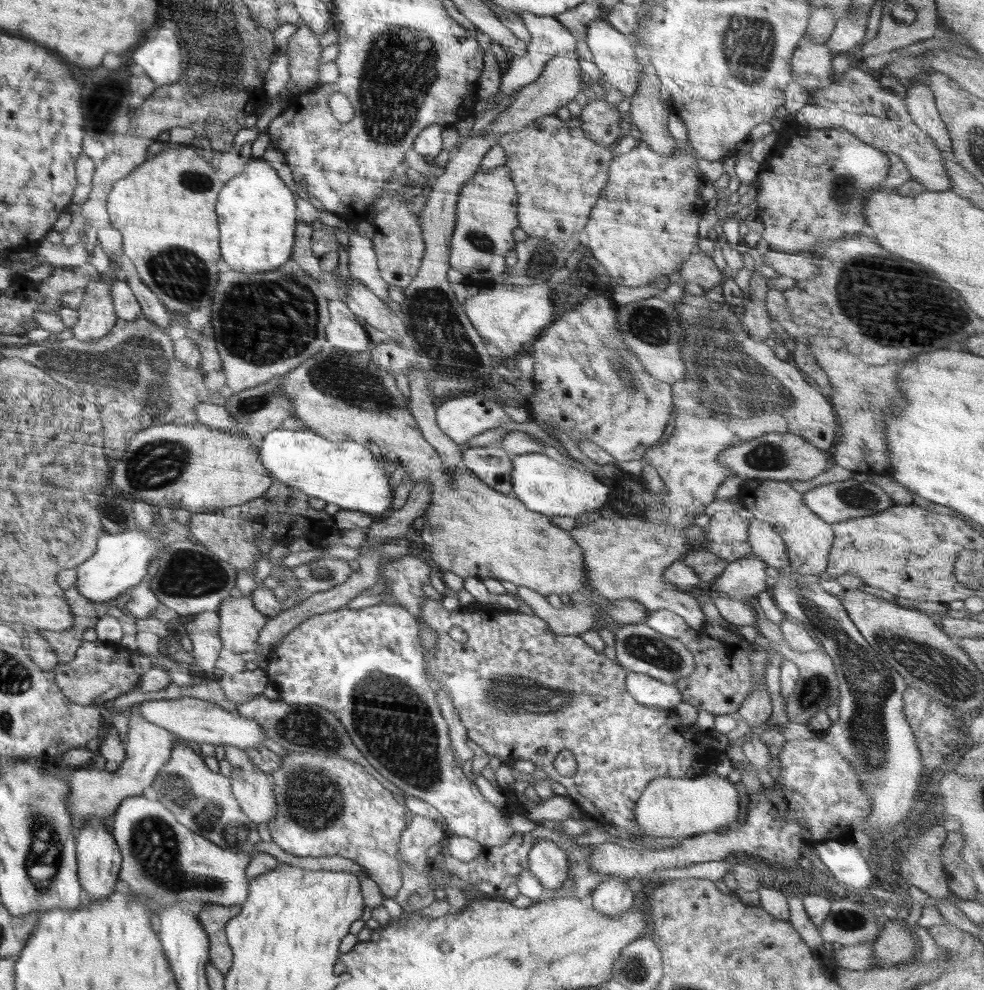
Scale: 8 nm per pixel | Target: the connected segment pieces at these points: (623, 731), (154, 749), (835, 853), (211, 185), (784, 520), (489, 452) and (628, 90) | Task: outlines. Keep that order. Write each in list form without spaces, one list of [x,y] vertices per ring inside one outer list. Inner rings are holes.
[[[428,599],[428,602],[422,604],[422,610],[419,614],[419,619],[425,626],[429,626],[437,636],[435,649],[430,652],[424,652],[423,658],[425,659],[425,674],[431,678],[433,685],[438,691],[438,687],[445,686],[450,700],[458,713],[459,719],[468,731],[468,739],[474,741],[489,758],[495,756],[500,760],[501,764],[512,765],[519,758],[525,758],[531,760],[535,764],[535,768],[543,770],[549,776],[552,782],[559,782],[562,786],[567,788],[568,797],[572,802],[592,820],[599,821],[602,824],[618,825],[623,829],[629,830],[636,836],[641,836],[641,828],[637,826],[634,820],[634,809],[636,801],[639,800],[640,795],[644,792],[646,786],[651,780],[658,777],[670,777],[675,779],[694,779],[700,774],[707,773],[713,766],[715,766],[718,756],[723,752],[716,755],[716,751],[710,749],[709,741],[711,732],[698,731],[696,725],[684,724],[680,717],[673,711],[673,709],[654,709],[639,702],[636,702],[625,687],[625,678],[628,673],[622,665],[615,663],[608,659],[603,652],[596,652],[587,642],[582,640],[579,635],[558,635],[554,634],[554,631],[550,630],[550,627],[544,622],[538,615],[528,615],[521,613],[520,611],[506,611],[495,603],[487,605],[471,605],[461,611],[448,611],[443,608],[441,604],[437,604],[434,600]],[[458,626],[462,628],[466,634],[468,634],[468,640],[466,642],[454,641],[448,632],[451,628]],[[540,748],[546,748],[544,754],[538,754]],[[561,750],[570,750],[574,755],[577,762],[576,773],[571,777],[561,776],[554,768],[552,762],[556,758],[557,754]]]
[[[137,704],[130,707],[129,730],[124,741],[125,750],[128,756],[124,764],[117,771],[110,772],[99,769],[72,769],[68,770],[65,780],[69,783],[69,814],[74,818],[80,818],[82,822],[89,818],[99,818],[107,820],[121,806],[121,802],[126,798],[145,794],[157,777],[158,771],[169,761],[174,743],[180,741],[178,735],[148,722],[137,710]]]
[[[827,840],[813,846],[824,866],[832,873],[835,884],[866,890],[872,882],[872,870],[865,855],[850,842]]]
[[[190,143],[181,148],[171,148],[168,145],[167,149],[164,149],[155,155],[152,160],[148,160],[143,162],[140,166],[137,166],[130,176],[126,176],[126,178],[121,178],[116,181],[107,196],[109,221],[111,222],[111,226],[122,232],[123,236],[123,248],[121,254],[126,254],[126,256],[130,258],[136,270],[138,270],[138,276],[141,281],[156,295],[156,298],[168,308],[169,312],[186,315],[188,322],[187,328],[194,329],[205,335],[212,335],[212,326],[210,322],[211,306],[209,300],[217,286],[220,272],[220,270],[216,268],[216,262],[218,262],[218,260],[221,261],[221,254],[218,248],[218,218],[216,218],[216,214],[214,214],[214,206],[216,206],[216,198],[218,198],[218,194],[225,184],[218,178],[216,171],[215,160],[211,159],[208,155],[198,155],[194,143]]]
[[[748,479],[743,482],[743,487],[737,496],[742,499],[745,515],[768,522],[782,537],[789,565],[795,572],[801,575],[820,575],[825,572],[835,538],[832,525],[806,507],[800,492],[796,492],[786,481]]]
[[[500,445],[470,448],[462,452],[463,467],[498,493],[512,491],[512,462]]]
[[[603,18],[590,22],[586,25],[586,30],[587,34],[581,47],[587,58],[600,69],[603,78],[612,88],[623,92],[628,98],[637,93],[641,66],[634,59],[634,46],[631,38],[620,33],[617,28],[608,25]]]

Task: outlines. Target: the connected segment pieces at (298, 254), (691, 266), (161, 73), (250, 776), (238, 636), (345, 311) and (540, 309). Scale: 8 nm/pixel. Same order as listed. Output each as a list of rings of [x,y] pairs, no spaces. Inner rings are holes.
[[[298,221],[295,229],[295,241],[291,256],[298,266],[311,277],[314,277],[318,283],[323,270],[319,266],[319,257],[313,253],[313,248],[311,247],[311,236],[314,230],[311,224],[309,225],[304,221]]]
[[[696,251],[679,268],[681,282],[688,281],[688,285],[704,293],[720,283],[722,271],[716,267],[713,258]]]
[[[164,22],[152,38],[138,46],[132,54],[134,62],[141,66],[148,78],[158,86],[174,84],[182,74],[182,51],[174,36],[178,26],[174,22]]]
[[[220,744],[225,750],[225,759],[230,762],[231,791],[244,814],[256,824],[269,822],[277,813],[271,773],[258,770],[249,759],[245,749],[231,744]]]
[[[226,598],[217,613],[221,620],[217,633],[223,647],[241,654],[255,652],[259,630],[268,618],[254,608],[251,598]]]
[[[341,299],[329,301],[330,322],[326,325],[325,335],[335,348],[357,353],[370,349],[373,345],[365,327],[356,321],[356,315]]]
[[[492,282],[478,289],[477,295],[469,295],[462,307],[483,340],[492,342],[502,355],[513,360],[523,353],[522,345],[525,342],[534,341],[553,322],[550,298],[555,291],[546,282],[536,286],[508,286]]]

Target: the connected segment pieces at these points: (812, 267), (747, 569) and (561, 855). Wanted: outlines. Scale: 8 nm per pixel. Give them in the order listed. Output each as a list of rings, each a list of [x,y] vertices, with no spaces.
[[[768,251],[764,256],[765,265],[774,268],[780,276],[801,281],[812,278],[817,273],[817,264],[812,263],[808,253],[787,254],[786,252]]]
[[[755,554],[728,563],[724,572],[712,581],[713,587],[720,596],[726,595],[748,605],[749,598],[758,597],[761,592],[767,591],[768,576],[764,563]]]
[[[537,840],[529,850],[528,862],[530,872],[538,878],[549,894],[559,889],[568,878],[566,853],[551,840]]]

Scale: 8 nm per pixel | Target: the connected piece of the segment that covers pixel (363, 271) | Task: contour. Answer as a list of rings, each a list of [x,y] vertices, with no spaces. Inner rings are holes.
[[[357,232],[349,233],[348,272],[386,304],[390,300],[389,284],[380,276],[373,242]]]

